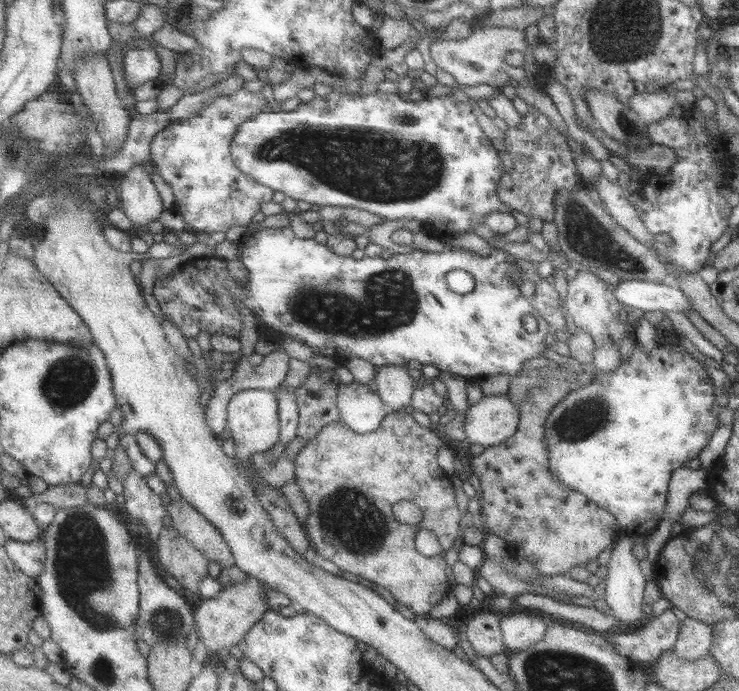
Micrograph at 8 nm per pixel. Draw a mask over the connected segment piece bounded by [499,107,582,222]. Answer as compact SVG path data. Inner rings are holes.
M533 107L525 115L524 124L510 127L506 136L506 148L514 158L515 168L500 183L500 196L504 202L528 216L554 222L558 191L573 191L582 187L578 186L582 178L576 174L572 150L564 150L568 148L566 138L554 128L546 114L542 114L539 109Z

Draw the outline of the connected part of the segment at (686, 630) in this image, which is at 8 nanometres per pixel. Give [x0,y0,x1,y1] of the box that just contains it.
[671,617,711,662]

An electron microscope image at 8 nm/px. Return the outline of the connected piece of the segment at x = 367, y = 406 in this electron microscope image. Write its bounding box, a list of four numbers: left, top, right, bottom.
[340,380,389,433]

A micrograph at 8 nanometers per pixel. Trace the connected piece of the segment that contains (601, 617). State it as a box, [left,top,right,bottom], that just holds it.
[516,593,618,632]

